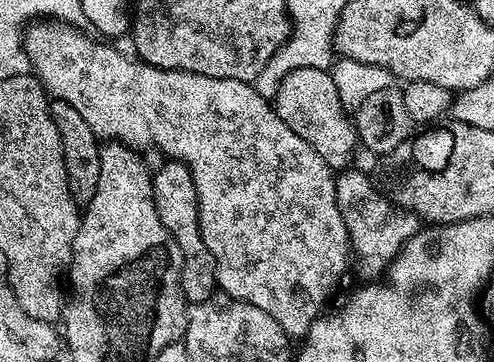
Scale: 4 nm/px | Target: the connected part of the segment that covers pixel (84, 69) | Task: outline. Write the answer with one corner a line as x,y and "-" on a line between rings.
51,17
45,18
43,21
36,21
31,24
25,30
22,38
24,40
24,51
27,52
31,68
34,70
34,74
37,79
39,79
40,84
44,86
45,92
52,99
61,99
66,101
66,105
71,105
77,113
81,114
82,118
86,120
86,125
90,125
90,129
94,134
96,134
97,140
100,141
115,141
117,143
123,143
126,147
131,147
133,149
141,149
140,147
157,147
158,150
164,154
169,160
175,161
177,163
185,163
190,169
192,174
192,180
196,186
196,204
200,210
200,232
202,233
202,241
206,245
206,249
210,249
210,253
214,257
216,262
216,285
217,288
223,294
229,295
232,299
237,299
238,301
246,301
250,305
258,305
258,309
262,309
262,313
270,313
270,317
274,317
274,321
278,321
278,325
282,325
282,329
290,337
303,337
308,333
308,326
325,310
324,302
328,299
328,294
335,289
340,283
340,278
344,275
344,270
347,269
348,263
350,267
350,244
348,242
348,234
346,233
346,225
342,221
342,213
338,209
338,201
336,200
336,175
334,174
333,168
326,165
326,161
322,161
322,157
318,157
318,153
314,153
314,149
306,141
302,141
302,137
298,137
298,133
294,133
294,129
290,129
290,125
286,125
286,121
282,121
278,117
275,106
269,100
263,99
259,93
256,92
255,86
252,83
243,83
242,81
234,81
233,79
219,79
218,77
206,77
205,75
199,75
198,73
190,73
189,71
167,71
161,67
152,67
146,62
137,61
135,58
127,59
120,51
115,51
111,47
111,42
101,41
99,38
91,39
88,35
83,35
80,32
81,28
79,26
73,25
71,23
66,23
63,21
57,21

